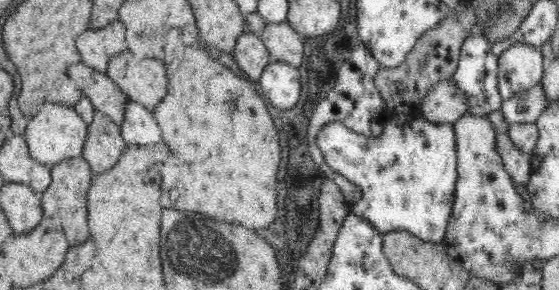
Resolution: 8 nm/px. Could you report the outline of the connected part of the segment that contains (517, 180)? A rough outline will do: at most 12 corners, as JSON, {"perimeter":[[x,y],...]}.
{"perimeter":[[497,131],[497,153],[514,184],[528,186],[533,154]]}

